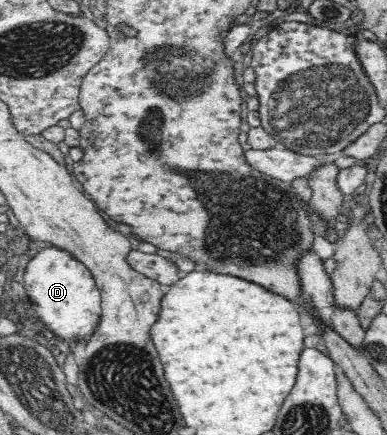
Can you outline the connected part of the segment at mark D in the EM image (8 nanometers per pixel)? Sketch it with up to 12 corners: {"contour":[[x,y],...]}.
{"contour":[[51,246],[21,289],[57,338],[89,342],[102,299],[85,265]]}

